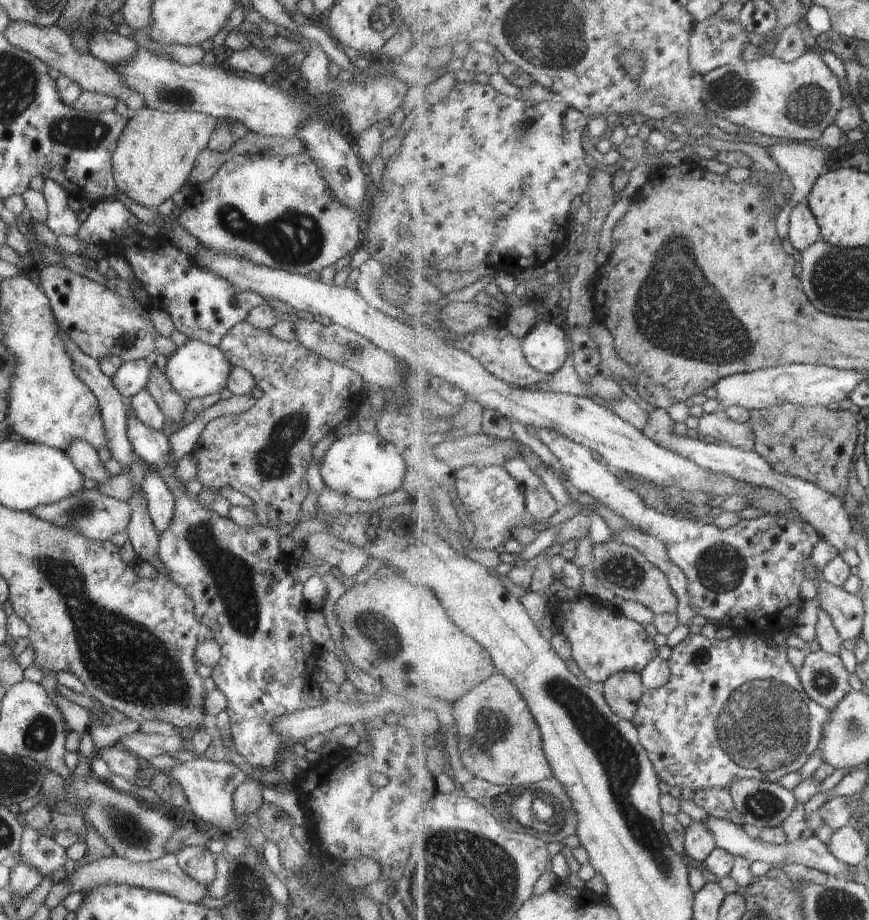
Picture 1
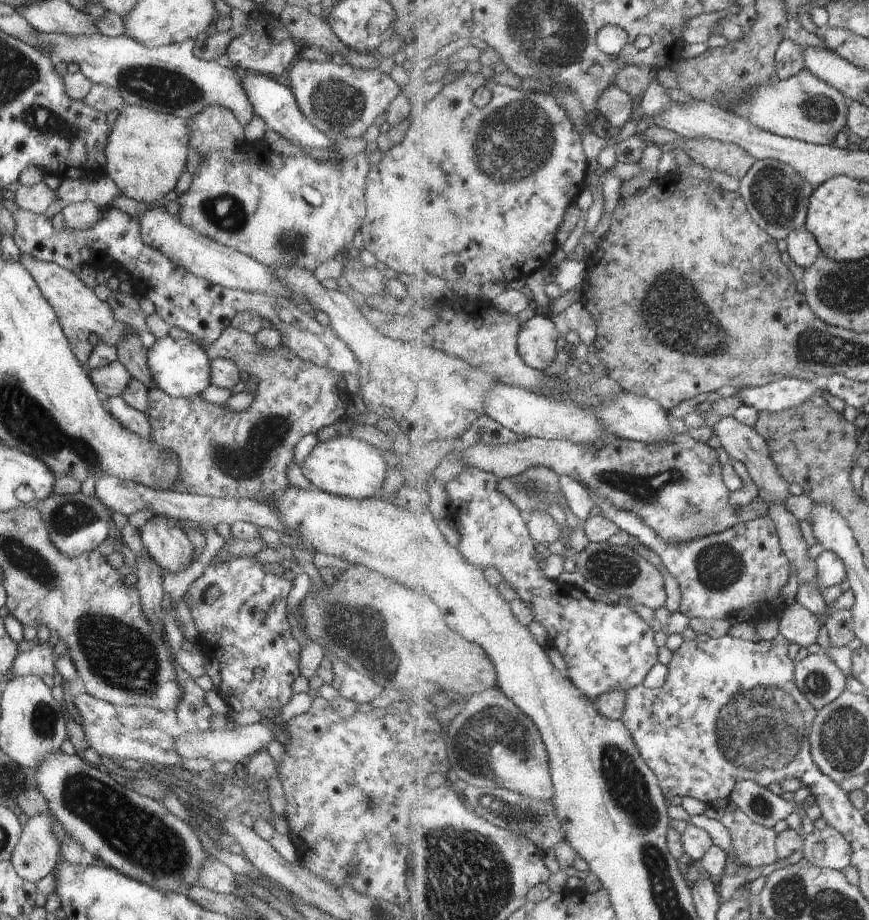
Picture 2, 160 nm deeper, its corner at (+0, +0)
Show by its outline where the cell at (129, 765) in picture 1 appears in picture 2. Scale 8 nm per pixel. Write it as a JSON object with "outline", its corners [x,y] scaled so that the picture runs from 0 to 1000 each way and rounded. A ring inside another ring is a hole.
{"outline":[[[98,752],[85,755],[84,765],[86,765],[89,774],[93,776],[93,790],[100,811],[107,814],[114,823],[121,822],[135,826],[135,828],[151,825],[159,829],[188,829],[190,832],[204,830],[207,827],[207,822],[199,817],[199,802],[197,800],[175,790],[143,791],[135,782],[132,766],[109,760]]]}

